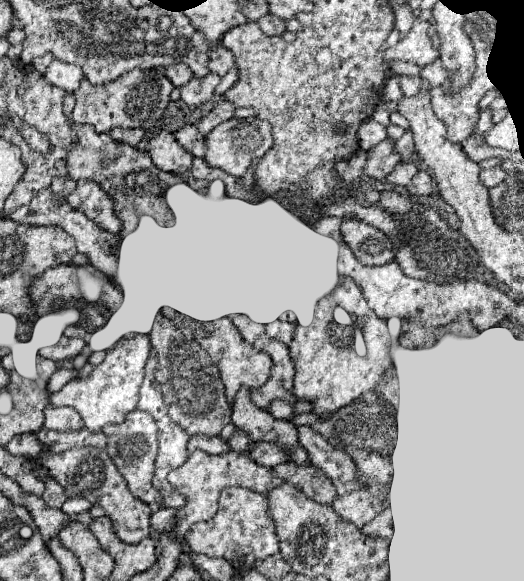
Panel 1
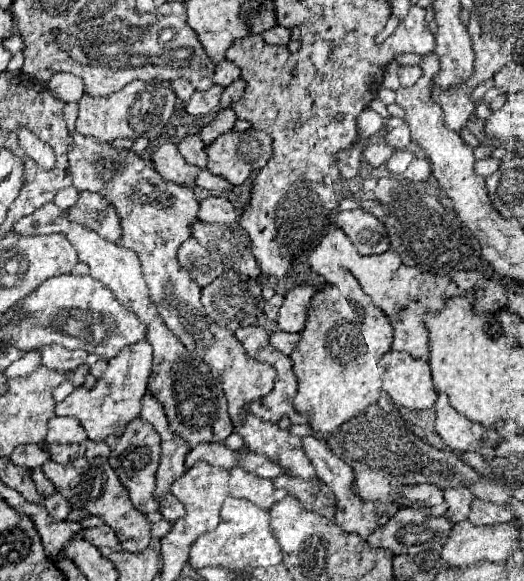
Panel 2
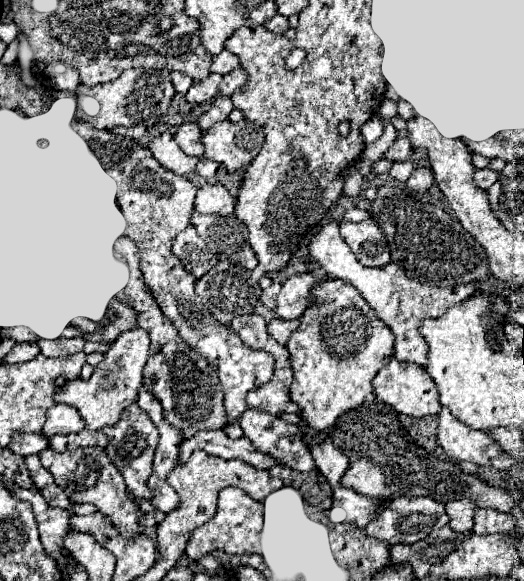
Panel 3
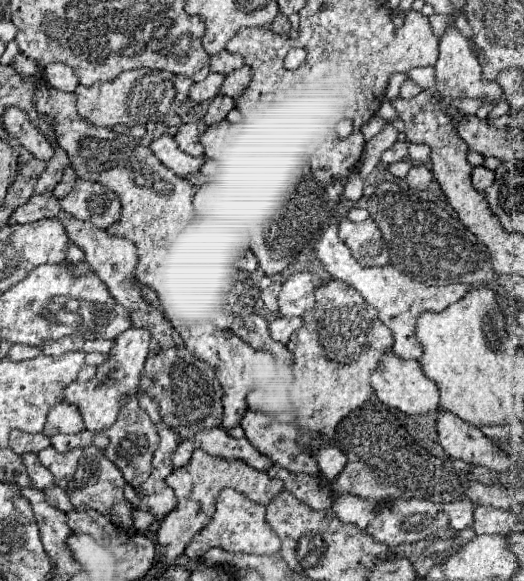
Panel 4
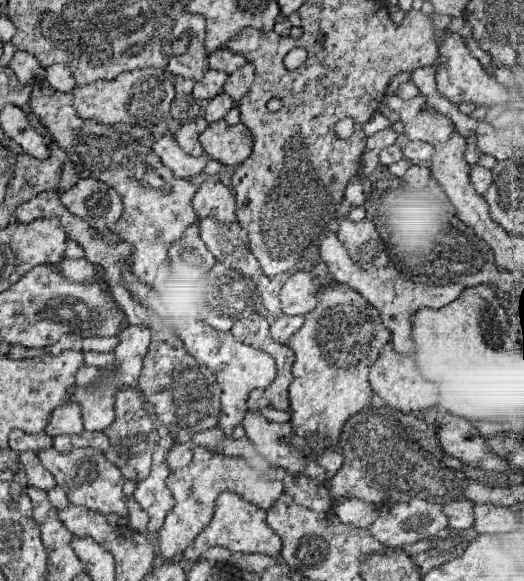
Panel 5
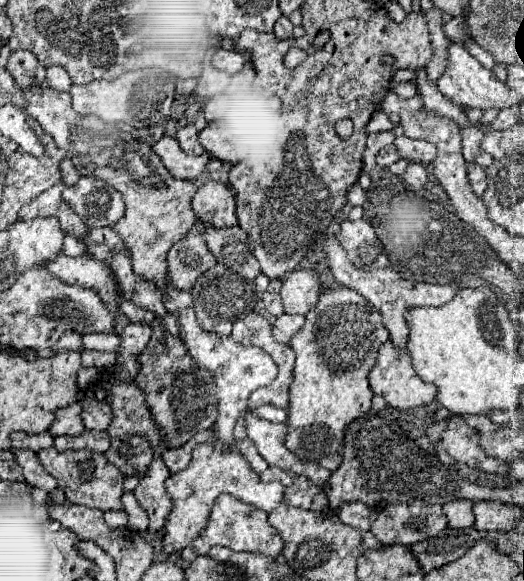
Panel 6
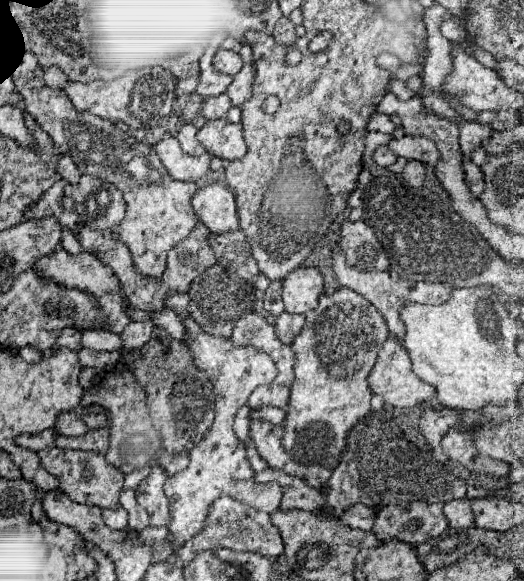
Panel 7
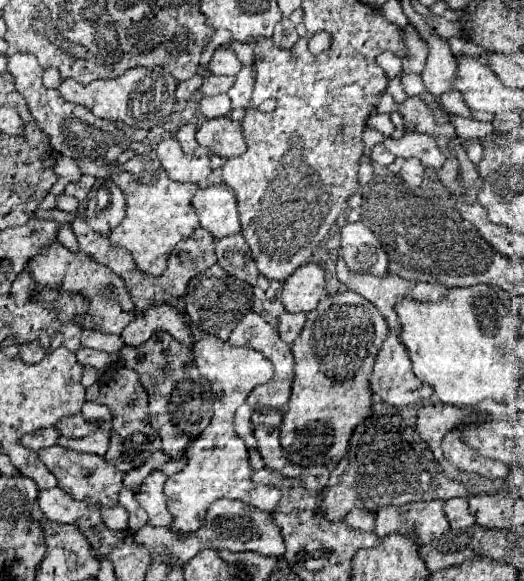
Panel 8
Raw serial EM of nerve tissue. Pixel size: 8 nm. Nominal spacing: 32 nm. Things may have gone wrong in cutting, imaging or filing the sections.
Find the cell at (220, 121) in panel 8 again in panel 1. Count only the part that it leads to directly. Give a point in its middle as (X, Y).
(234, 147)

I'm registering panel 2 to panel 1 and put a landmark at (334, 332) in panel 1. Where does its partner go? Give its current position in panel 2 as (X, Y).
(337, 343)

